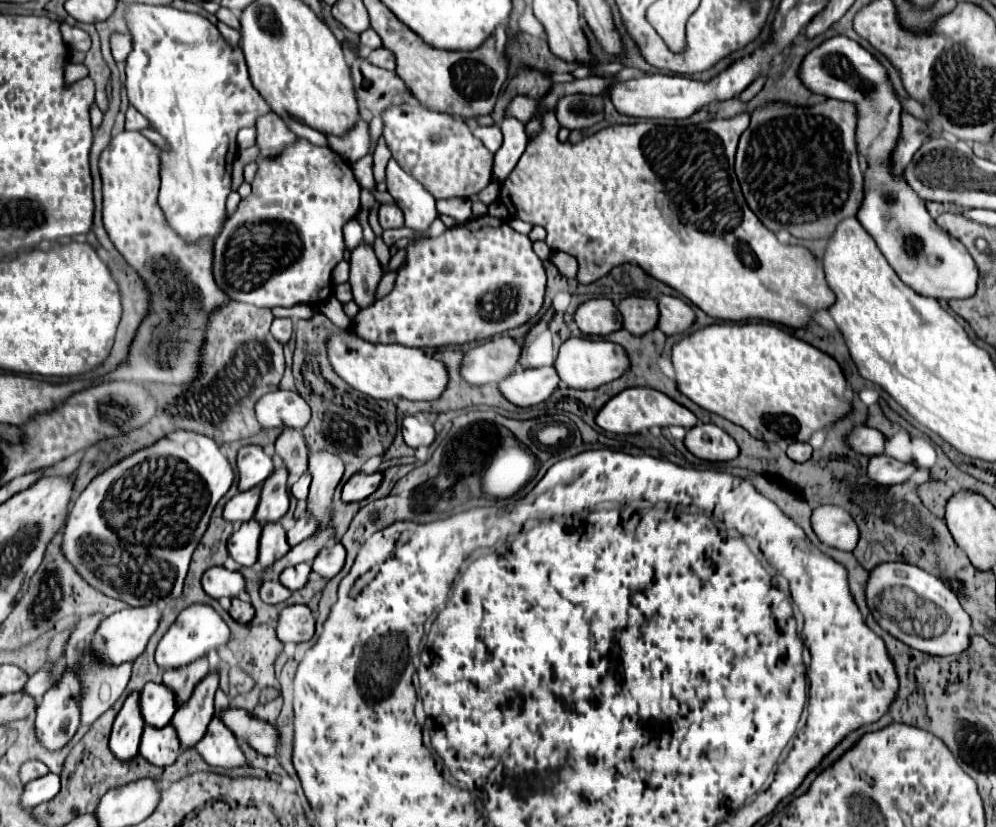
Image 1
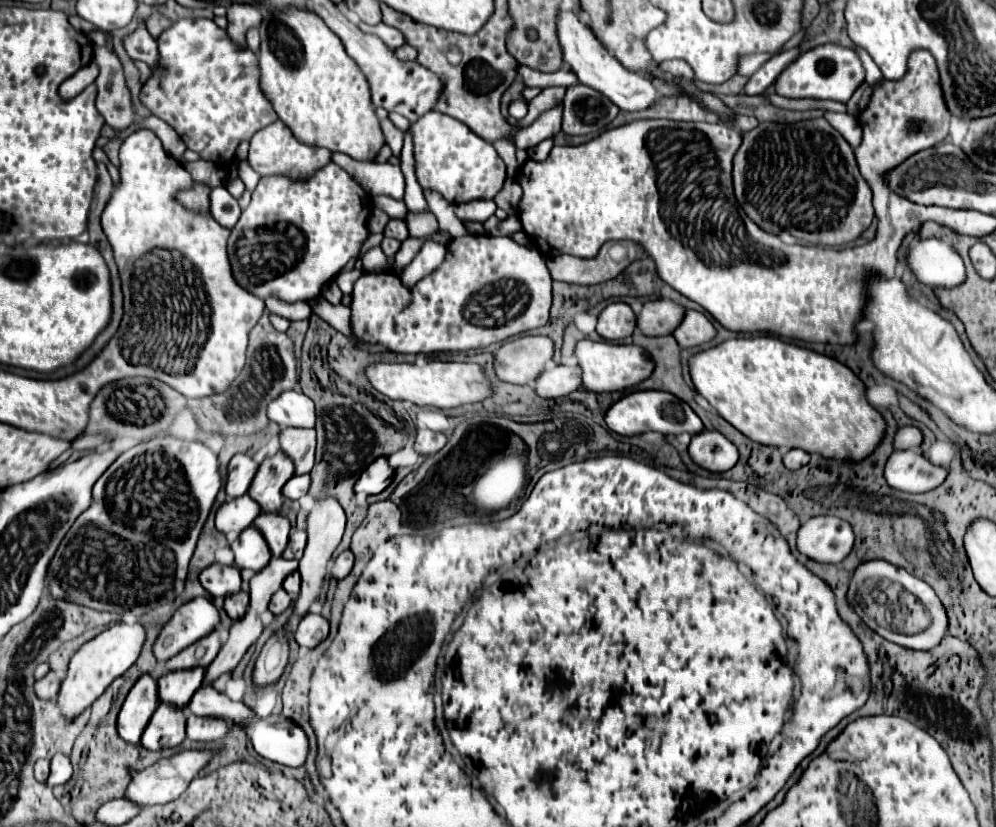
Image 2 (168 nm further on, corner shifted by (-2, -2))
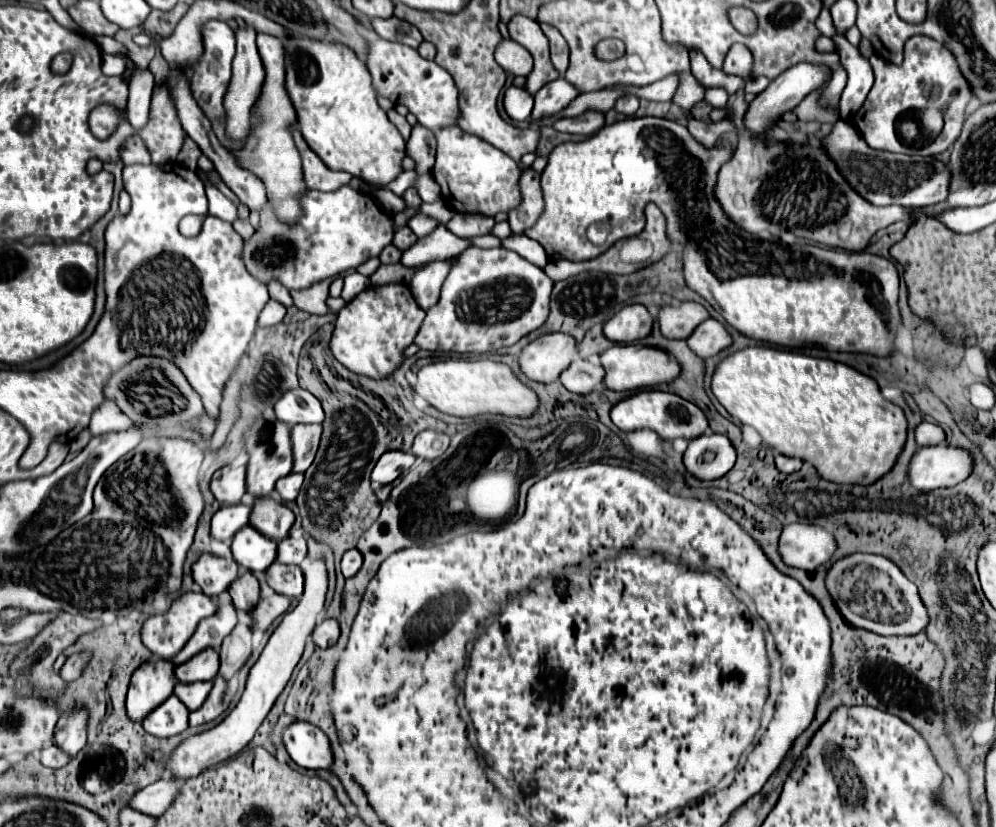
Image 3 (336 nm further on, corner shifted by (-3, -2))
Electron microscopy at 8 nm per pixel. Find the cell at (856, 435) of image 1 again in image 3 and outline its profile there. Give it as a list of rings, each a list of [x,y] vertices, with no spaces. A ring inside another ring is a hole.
[[[921,422],[915,428],[915,442],[917,446],[933,446],[933,444],[941,444],[945,438],[943,430],[933,424],[933,422]]]

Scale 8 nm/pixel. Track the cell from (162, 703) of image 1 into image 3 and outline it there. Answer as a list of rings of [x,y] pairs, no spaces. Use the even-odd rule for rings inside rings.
[[[207,648],[205,652],[199,652],[191,660],[187,660],[181,666],[175,666],[175,678],[181,684],[191,684],[197,680],[213,680],[219,670],[219,654],[217,650]]]

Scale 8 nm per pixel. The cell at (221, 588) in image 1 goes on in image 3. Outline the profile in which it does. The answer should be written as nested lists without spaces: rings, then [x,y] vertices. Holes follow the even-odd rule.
[[[203,554],[201,560],[193,564],[193,578],[203,588],[207,596],[217,596],[231,586],[239,576],[239,566],[233,558],[217,558],[213,554]]]

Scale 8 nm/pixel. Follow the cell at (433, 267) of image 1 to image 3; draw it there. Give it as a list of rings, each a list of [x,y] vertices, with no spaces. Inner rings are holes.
[[[469,246],[451,266],[439,302],[427,310],[415,336],[415,344],[421,350],[459,354],[483,354],[511,346],[547,320],[551,290],[553,280],[539,266],[527,262],[519,254],[501,246],[489,250]]]

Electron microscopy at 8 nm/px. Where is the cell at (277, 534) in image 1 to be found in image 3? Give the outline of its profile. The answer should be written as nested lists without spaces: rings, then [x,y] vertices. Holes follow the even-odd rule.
[[[273,498],[255,500],[251,512],[251,526],[259,530],[263,536],[281,542],[291,530],[293,522],[295,522],[295,514],[287,506],[275,502]]]

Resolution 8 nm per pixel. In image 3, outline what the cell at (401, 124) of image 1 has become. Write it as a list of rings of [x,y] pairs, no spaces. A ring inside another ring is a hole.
[[[447,126],[435,130],[437,138],[437,160],[433,168],[433,178],[441,186],[443,200],[455,212],[471,212],[495,216],[497,212],[509,212],[519,204],[519,168],[505,152],[483,142],[477,136],[463,132],[457,126]]]

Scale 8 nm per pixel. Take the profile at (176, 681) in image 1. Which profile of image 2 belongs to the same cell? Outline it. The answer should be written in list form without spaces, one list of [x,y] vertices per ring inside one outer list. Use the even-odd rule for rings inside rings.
[[[218,628],[204,636],[204,640],[198,640],[190,644],[190,648],[178,652],[172,660],[166,662],[168,670],[186,670],[186,668],[196,668],[196,666],[210,666],[210,662],[216,658],[220,652],[220,634]]]

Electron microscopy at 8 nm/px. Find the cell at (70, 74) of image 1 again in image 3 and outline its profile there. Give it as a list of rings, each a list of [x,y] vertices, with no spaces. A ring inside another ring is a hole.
[[[103,54],[101,72],[103,72],[105,76],[121,76],[121,74],[125,74],[125,64],[123,64],[123,60],[117,58],[117,56]]]

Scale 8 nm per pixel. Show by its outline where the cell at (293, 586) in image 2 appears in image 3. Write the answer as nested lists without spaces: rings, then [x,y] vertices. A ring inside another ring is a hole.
[[[273,562],[267,568],[267,584],[283,596],[299,598],[303,592],[303,572],[299,566],[285,566]]]

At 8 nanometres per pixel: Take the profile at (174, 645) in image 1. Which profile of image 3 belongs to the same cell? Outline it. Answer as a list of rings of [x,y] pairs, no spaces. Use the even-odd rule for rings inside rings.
[[[187,592],[183,594],[179,600],[173,602],[173,606],[169,608],[169,612],[165,614],[159,614],[159,616],[151,616],[145,624],[143,624],[143,644],[153,652],[157,654],[159,658],[163,660],[171,660],[185,644],[187,640],[193,636],[197,624],[207,618],[207,616],[213,616],[217,612],[217,606],[215,602],[207,596],[207,594],[195,594],[195,592]]]

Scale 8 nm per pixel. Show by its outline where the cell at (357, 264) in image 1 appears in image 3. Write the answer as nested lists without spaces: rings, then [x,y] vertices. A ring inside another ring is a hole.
[[[407,284],[369,286],[337,314],[331,352],[351,372],[365,374],[369,378],[385,378],[403,362],[401,352],[405,346],[413,344],[423,318],[425,312],[415,304]]]

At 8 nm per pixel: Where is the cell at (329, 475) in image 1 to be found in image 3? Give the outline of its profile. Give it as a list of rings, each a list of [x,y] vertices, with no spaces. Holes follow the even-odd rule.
[[[307,556],[301,564],[303,576],[305,576],[305,590],[301,594],[299,604],[287,612],[281,620],[281,624],[275,628],[275,632],[271,634],[267,646],[263,648],[259,660],[253,664],[253,668],[249,670],[247,676],[247,684],[245,684],[245,692],[241,696],[241,700],[237,702],[237,706],[231,710],[231,714],[217,724],[215,728],[191,736],[187,740],[183,740],[167,758],[165,770],[177,780],[189,780],[193,776],[199,776],[203,770],[221,764],[229,758],[233,758],[235,754],[239,754],[255,736],[257,728],[261,726],[261,722],[265,720],[267,712],[271,710],[273,702],[277,700],[277,696],[283,692],[285,684],[291,678],[293,668],[297,666],[301,654],[303,654],[303,646],[307,636],[313,632],[319,616],[323,616],[323,606],[325,606],[325,594],[327,594],[327,568],[325,568],[325,560],[319,556]]]

